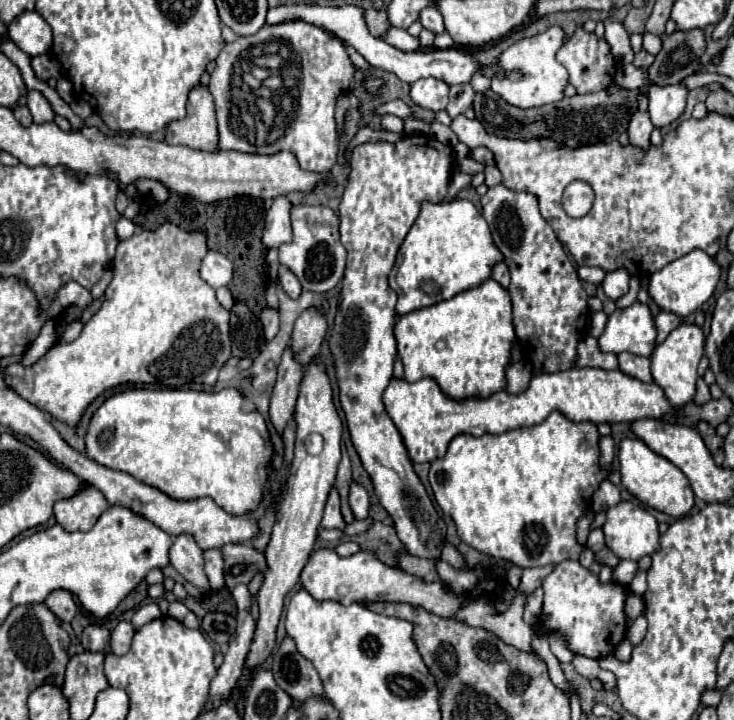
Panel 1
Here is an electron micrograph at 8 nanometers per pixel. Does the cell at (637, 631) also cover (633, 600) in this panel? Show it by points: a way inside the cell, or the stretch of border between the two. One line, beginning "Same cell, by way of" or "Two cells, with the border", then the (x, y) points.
Two cells, with the border (628, 627), (632, 626), (632, 623), (634, 623), (634, 621), (638, 617), (640, 617), (640, 615), (645, 614)

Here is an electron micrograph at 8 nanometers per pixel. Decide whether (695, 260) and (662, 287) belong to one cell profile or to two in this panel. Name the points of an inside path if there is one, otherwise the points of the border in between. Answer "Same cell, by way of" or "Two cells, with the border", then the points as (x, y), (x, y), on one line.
Same cell, by way of (681, 285), (658, 277), (656, 286)

